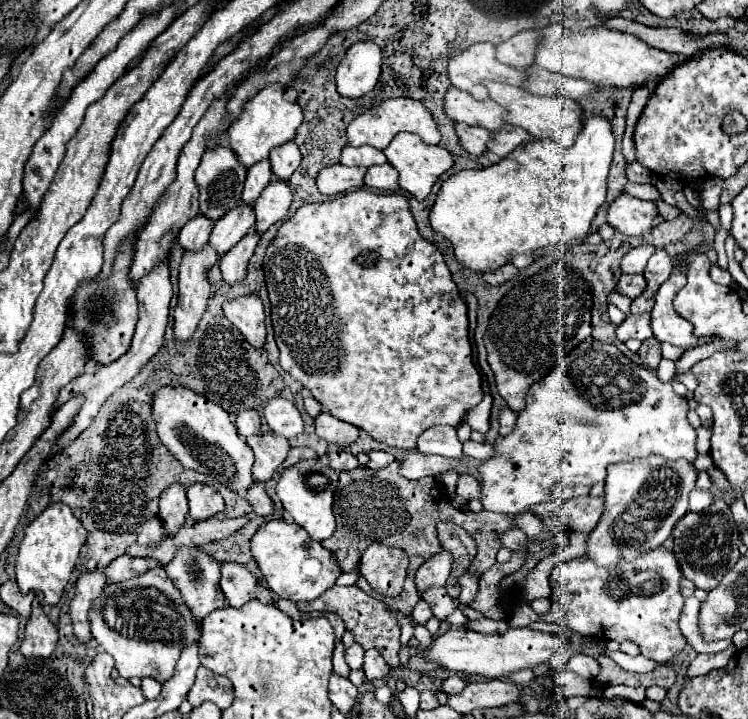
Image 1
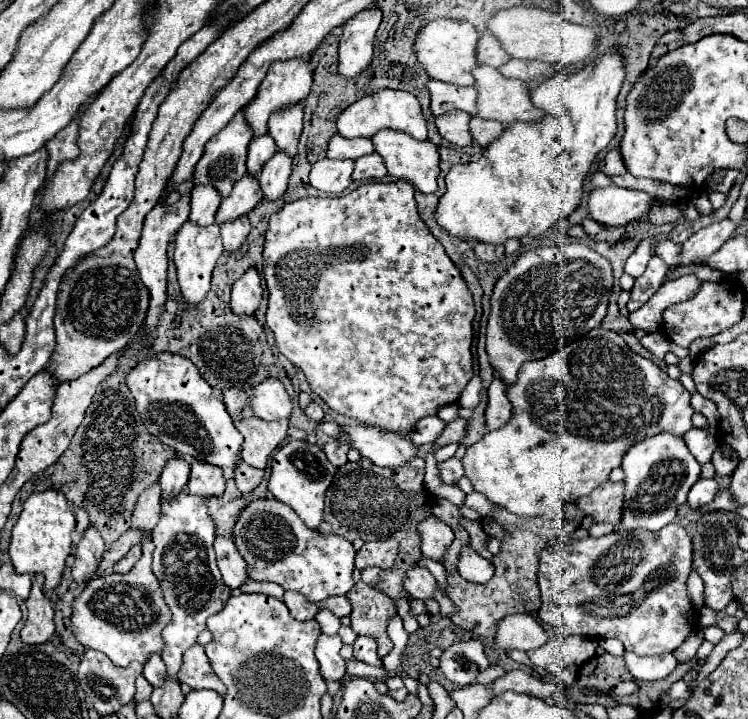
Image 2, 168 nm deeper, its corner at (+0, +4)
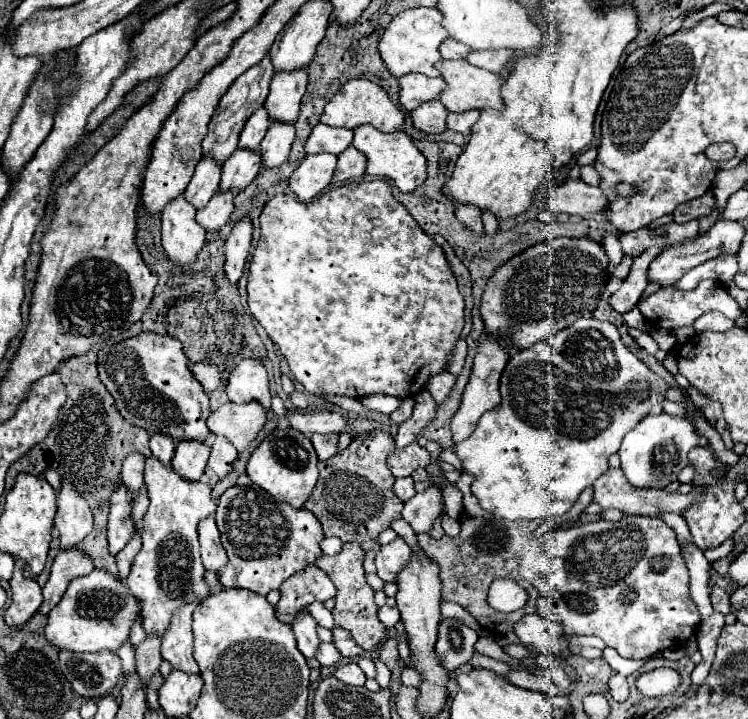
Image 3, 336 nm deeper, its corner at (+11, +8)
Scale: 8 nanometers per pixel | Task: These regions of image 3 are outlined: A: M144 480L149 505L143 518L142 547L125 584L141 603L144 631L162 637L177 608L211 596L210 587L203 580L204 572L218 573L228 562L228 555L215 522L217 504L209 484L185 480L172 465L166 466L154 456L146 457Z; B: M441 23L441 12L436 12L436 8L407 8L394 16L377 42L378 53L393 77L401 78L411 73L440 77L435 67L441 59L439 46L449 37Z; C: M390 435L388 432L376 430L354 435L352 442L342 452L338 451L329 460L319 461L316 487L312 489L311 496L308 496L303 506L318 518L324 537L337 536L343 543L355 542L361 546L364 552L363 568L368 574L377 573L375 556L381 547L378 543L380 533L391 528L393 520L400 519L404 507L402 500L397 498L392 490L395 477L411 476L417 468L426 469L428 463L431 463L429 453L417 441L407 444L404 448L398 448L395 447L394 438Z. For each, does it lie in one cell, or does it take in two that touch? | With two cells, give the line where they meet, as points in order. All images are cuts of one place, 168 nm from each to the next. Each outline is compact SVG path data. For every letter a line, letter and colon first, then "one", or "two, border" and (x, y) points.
A: two, border (213, 514), (206, 515), (196, 526), (201, 561), (206, 569)
B: one
C: two, border (394, 446), (386, 459), (386, 465), (394, 477)

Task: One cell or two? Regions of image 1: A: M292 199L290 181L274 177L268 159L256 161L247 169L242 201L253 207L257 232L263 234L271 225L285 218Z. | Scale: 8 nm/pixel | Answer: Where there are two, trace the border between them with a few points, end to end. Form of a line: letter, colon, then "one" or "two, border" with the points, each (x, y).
A: two, border (273, 176), (253, 202), (253, 205)

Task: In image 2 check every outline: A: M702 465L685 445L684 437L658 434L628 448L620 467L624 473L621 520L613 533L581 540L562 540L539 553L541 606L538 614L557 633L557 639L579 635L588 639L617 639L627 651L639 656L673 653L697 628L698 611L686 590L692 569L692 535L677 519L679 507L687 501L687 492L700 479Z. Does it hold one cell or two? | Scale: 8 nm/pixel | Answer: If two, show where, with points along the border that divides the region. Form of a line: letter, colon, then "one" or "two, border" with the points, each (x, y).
A: two, border (676, 520), (667, 523), (656, 531), (641, 528), (631, 531), (623, 529), (614, 531)

